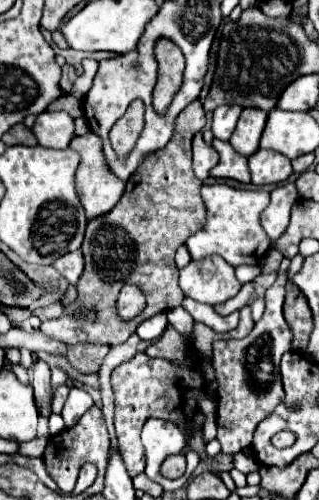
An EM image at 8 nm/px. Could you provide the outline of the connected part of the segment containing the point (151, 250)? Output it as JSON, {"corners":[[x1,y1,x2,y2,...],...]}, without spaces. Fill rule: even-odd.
{"corners":[[187,105,175,121,171,141,163,149,149,153,149,157,143,159,137,171,129,177,127,189,113,211,87,223,87,233,81,247,85,255,85,271,77,283,79,295,75,305,65,307,65,315,41,325,45,335,67,345,119,345,127,341,131,333,135,333,137,323,181,305,185,295,177,283,179,269,175,265,175,251,205,225,205,205,199,195,203,183,193,175,191,167,191,139,203,129,203,125,203,107],[125,233,131,239,125,239],[127,283,145,291,147,307,139,317,123,323,115,313,115,299,119,289],[81,311,95,311,95,317,81,315]]}

